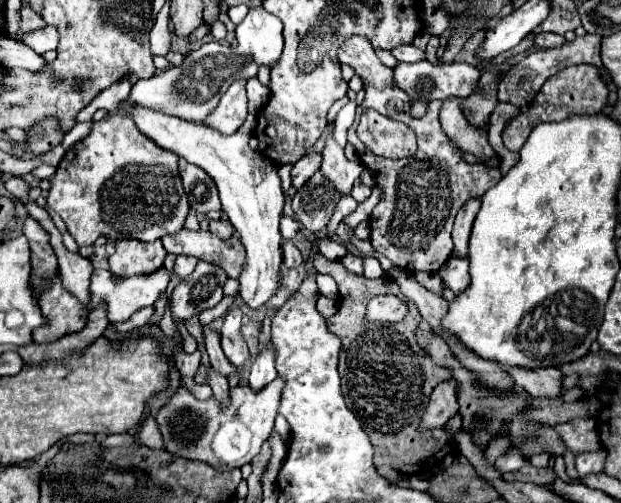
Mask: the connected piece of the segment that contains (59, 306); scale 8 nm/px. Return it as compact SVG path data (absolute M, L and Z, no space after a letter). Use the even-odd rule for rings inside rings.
M59 277L53 279L51 287L43 295L39 295L39 307L47 317L47 325L35 329L35 343L51 343L67 333L77 333L87 321L83 305L63 289Z

